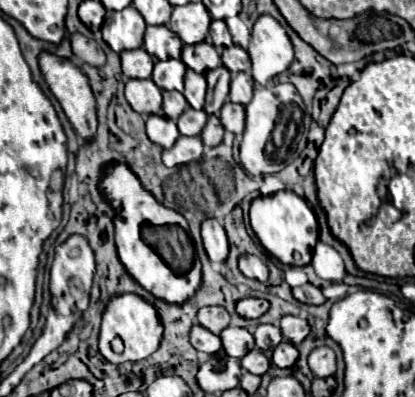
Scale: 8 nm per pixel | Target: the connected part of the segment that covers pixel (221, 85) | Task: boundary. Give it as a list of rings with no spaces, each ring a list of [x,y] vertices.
[[[218,66],[216,70],[208,70],[208,74],[220,74],[214,86],[208,86],[208,96],[204,104],[206,114],[218,114],[222,104],[228,100],[228,86],[230,86],[230,72],[224,66]]]

